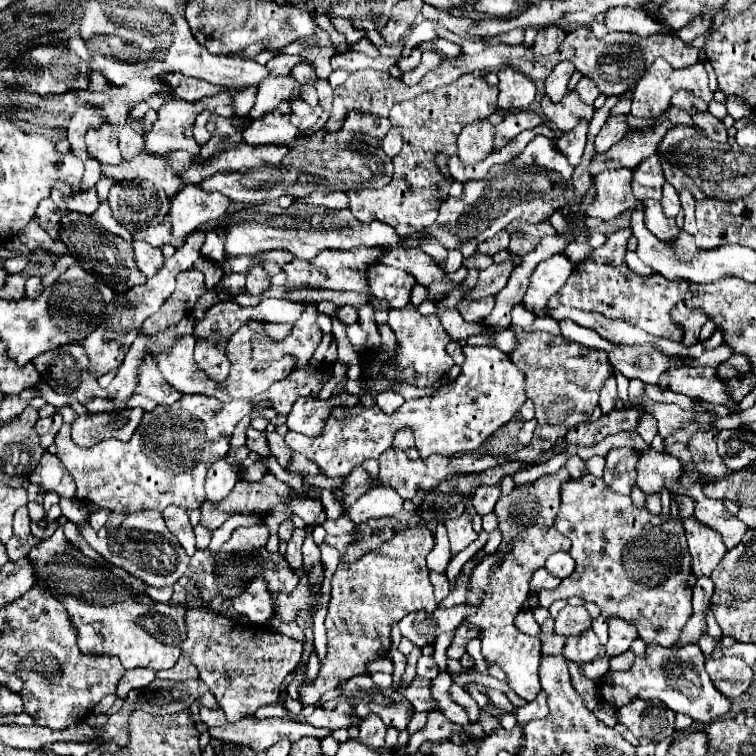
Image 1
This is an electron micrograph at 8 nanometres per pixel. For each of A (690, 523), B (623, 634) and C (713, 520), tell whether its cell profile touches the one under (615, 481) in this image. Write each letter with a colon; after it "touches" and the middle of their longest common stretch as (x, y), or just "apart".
A: apart
B: apart
C: apart

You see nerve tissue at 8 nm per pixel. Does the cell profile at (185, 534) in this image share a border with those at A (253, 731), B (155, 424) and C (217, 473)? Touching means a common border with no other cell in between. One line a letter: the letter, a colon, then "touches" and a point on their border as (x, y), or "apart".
A: apart
B: touches (175, 506)
C: apart

